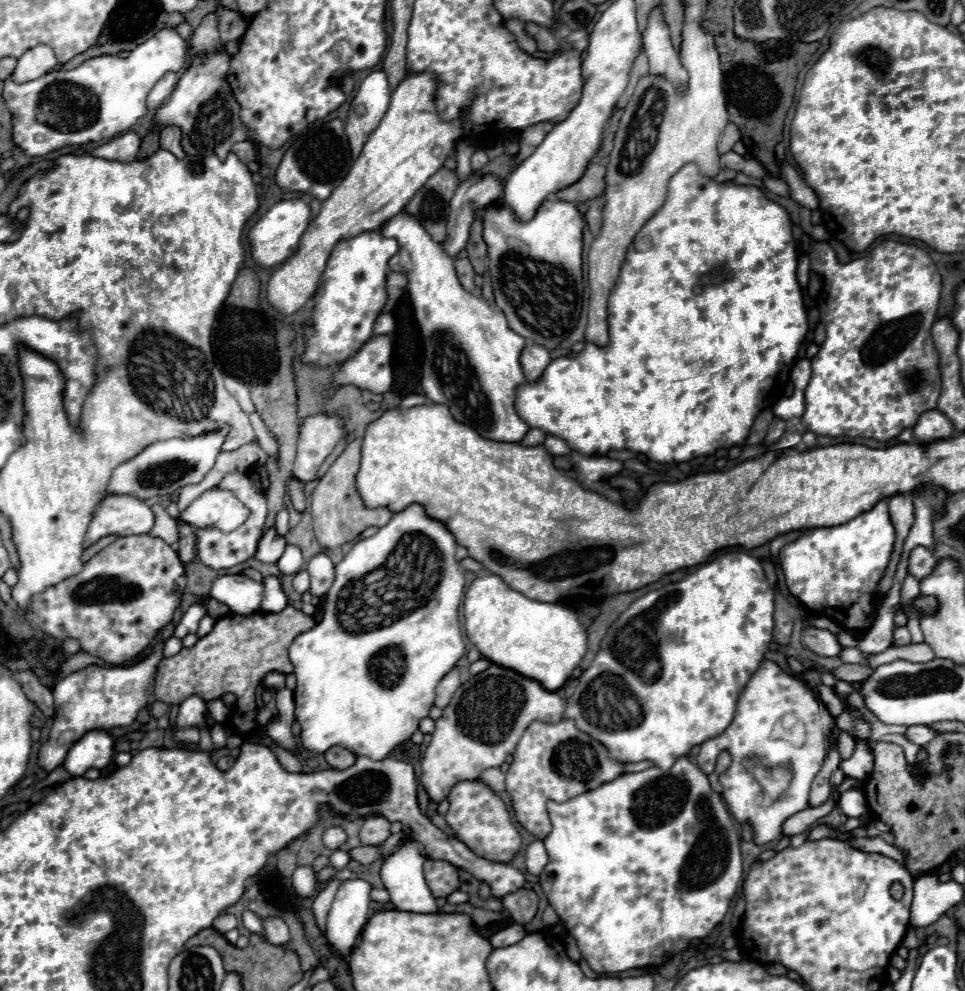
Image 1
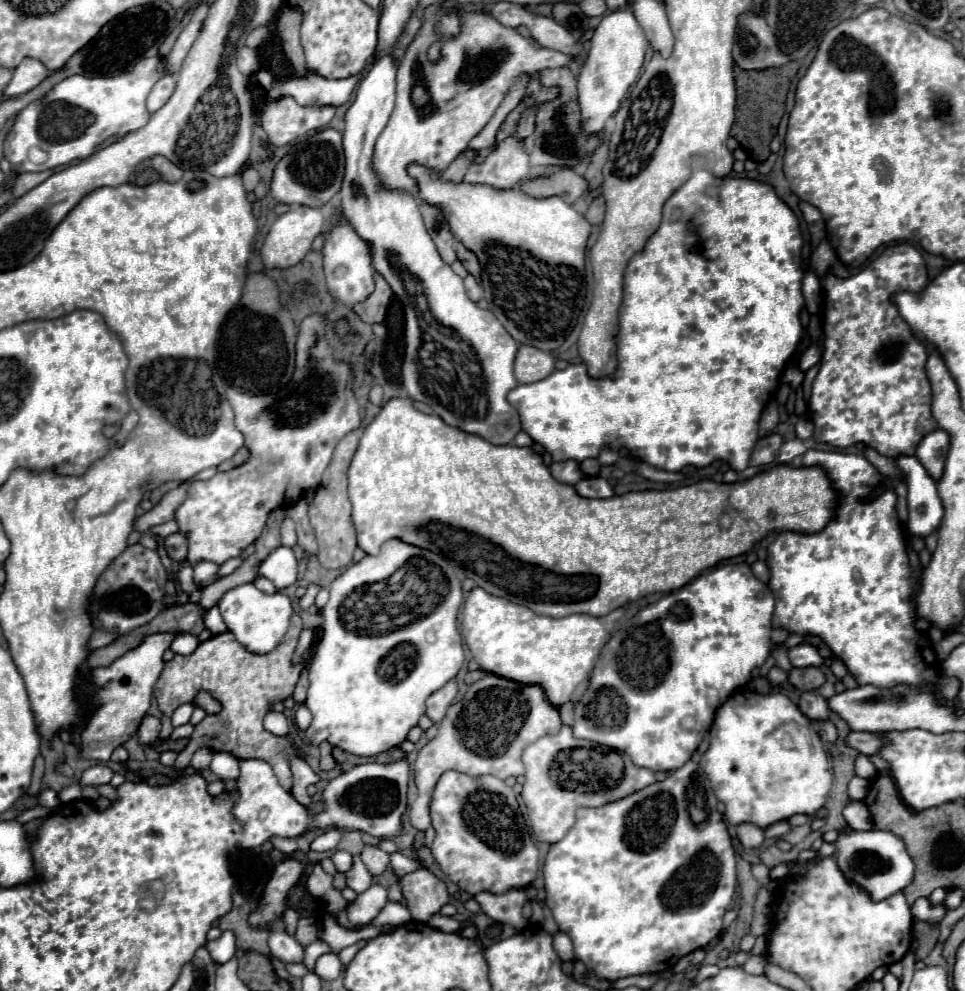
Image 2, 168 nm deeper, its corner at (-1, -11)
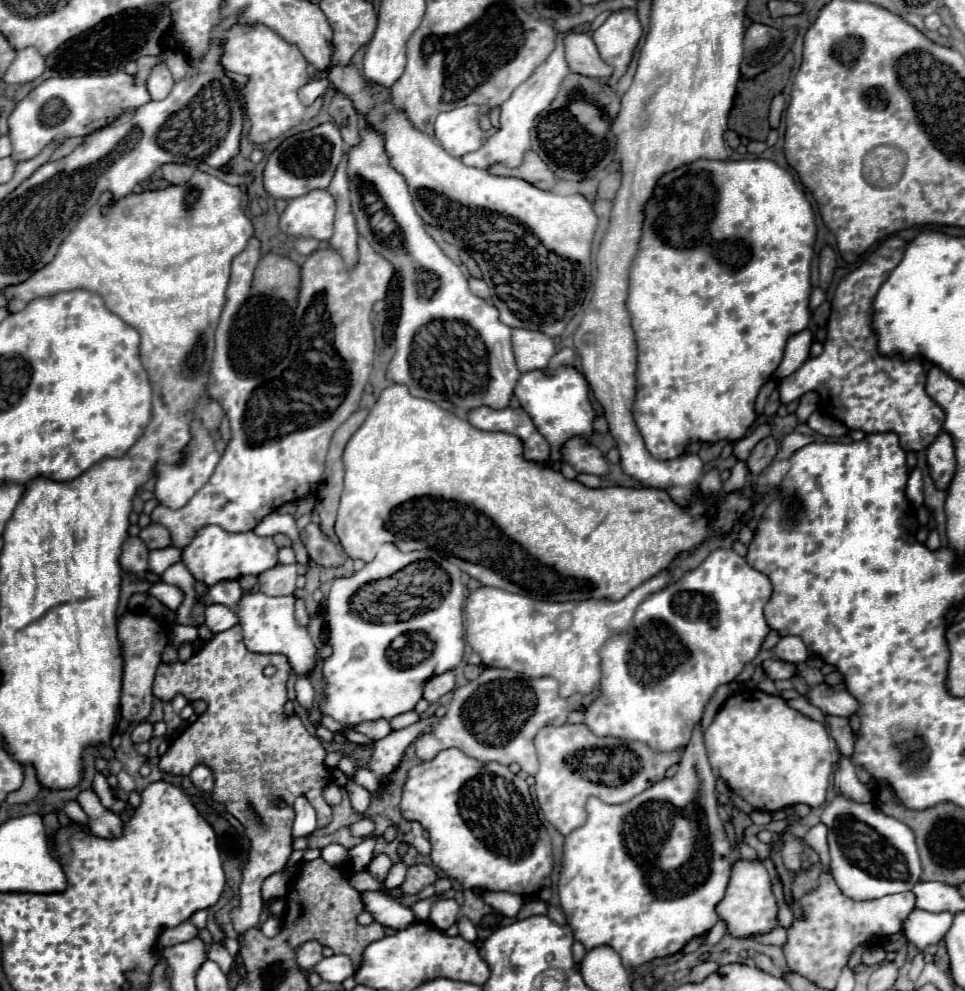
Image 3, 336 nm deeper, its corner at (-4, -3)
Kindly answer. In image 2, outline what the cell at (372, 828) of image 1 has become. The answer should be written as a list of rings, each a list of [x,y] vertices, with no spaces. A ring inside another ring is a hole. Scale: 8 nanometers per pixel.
[[[364,847],[360,857],[362,857],[366,869],[370,871],[370,875],[382,875],[388,869],[388,863],[390,863],[388,853],[380,851],[378,847]]]

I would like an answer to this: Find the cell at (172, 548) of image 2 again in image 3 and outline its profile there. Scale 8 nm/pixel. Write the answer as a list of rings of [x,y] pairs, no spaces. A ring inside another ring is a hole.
[[[151,523],[149,527],[141,529],[141,535],[139,535],[149,549],[165,549],[165,547],[171,547],[171,533],[167,527],[163,525],[157,525],[157,523]]]

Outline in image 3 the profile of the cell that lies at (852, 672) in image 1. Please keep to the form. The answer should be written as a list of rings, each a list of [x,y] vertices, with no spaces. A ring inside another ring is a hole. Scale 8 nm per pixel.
[[[767,659],[763,663],[763,669],[767,671],[767,675],[777,681],[777,679],[791,679],[795,675],[799,675],[799,669],[797,665],[793,663],[787,663],[787,661],[781,661],[781,659]]]

